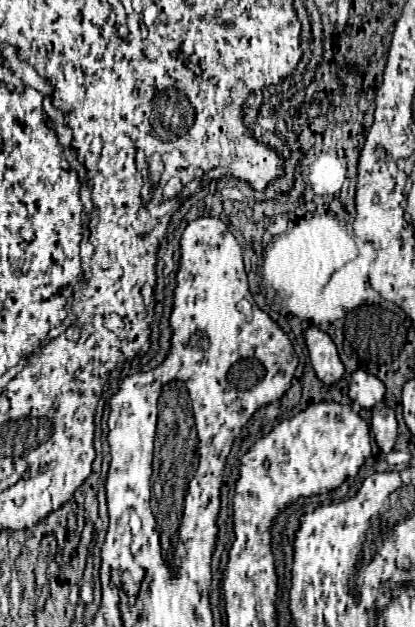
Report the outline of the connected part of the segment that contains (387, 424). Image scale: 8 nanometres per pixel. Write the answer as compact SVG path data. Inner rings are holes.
M380 404L372 410L372 420L370 420L370 428L372 428L372 434L374 434L374 440L378 444L378 448L388 454L392 448L394 448L394 442L396 442L396 430L398 430L398 424L396 424L396 416L394 416L394 410L388 408L386 404Z

